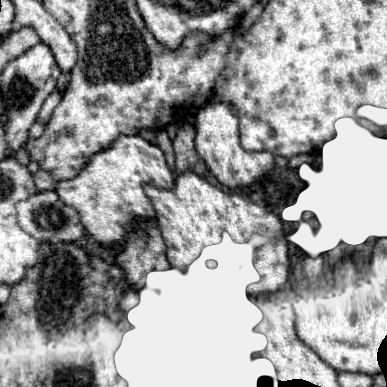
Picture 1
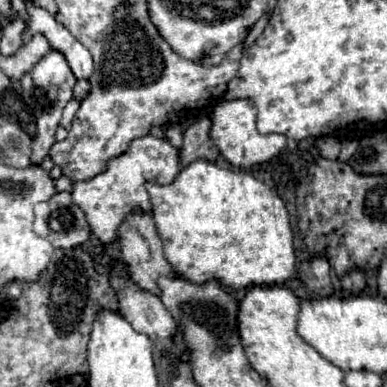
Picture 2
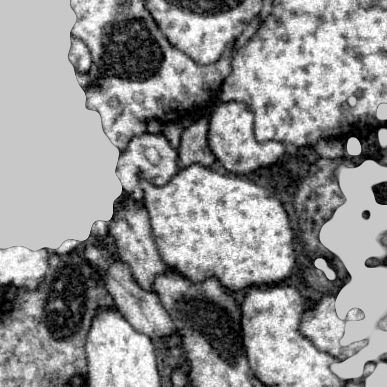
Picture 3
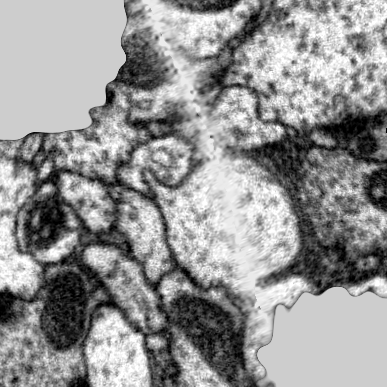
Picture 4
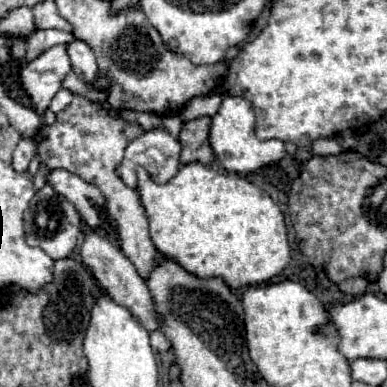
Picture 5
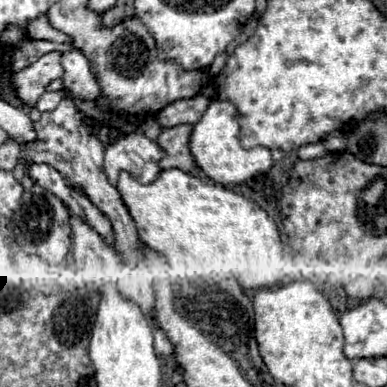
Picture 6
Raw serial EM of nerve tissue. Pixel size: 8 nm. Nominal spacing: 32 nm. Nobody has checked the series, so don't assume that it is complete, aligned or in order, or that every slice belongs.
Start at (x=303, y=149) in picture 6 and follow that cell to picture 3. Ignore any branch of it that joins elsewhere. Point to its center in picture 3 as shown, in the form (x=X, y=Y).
(x=332, y=150)

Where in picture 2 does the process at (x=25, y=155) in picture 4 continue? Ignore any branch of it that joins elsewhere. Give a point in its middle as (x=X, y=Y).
(x=53, y=85)

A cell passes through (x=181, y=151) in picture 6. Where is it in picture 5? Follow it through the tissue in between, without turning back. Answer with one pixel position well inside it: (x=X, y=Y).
(x=194, y=135)

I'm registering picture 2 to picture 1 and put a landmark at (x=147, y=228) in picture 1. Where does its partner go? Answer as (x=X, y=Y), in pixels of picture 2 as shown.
(x=144, y=230)

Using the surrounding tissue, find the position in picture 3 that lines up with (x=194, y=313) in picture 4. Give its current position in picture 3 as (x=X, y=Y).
(x=195, y=307)

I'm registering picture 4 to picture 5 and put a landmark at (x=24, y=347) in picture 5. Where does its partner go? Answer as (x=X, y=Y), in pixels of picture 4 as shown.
(x=27, y=356)

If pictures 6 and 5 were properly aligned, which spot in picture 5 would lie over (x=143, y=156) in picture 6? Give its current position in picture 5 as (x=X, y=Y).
(x=165, y=151)

